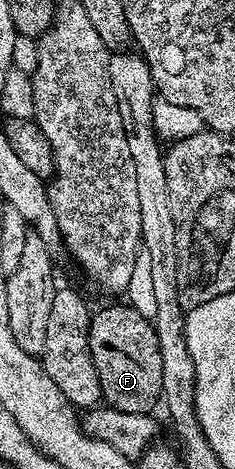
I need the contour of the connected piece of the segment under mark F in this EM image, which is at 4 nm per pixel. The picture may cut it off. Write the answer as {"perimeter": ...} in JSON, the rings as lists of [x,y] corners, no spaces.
{"perimeter":[[[128,304],[107,306],[90,315],[87,323],[87,346],[97,368],[97,376],[103,393],[102,401],[112,410],[130,414],[151,414],[154,406],[160,405],[163,396],[161,380],[161,344],[157,340],[155,323]]]}

